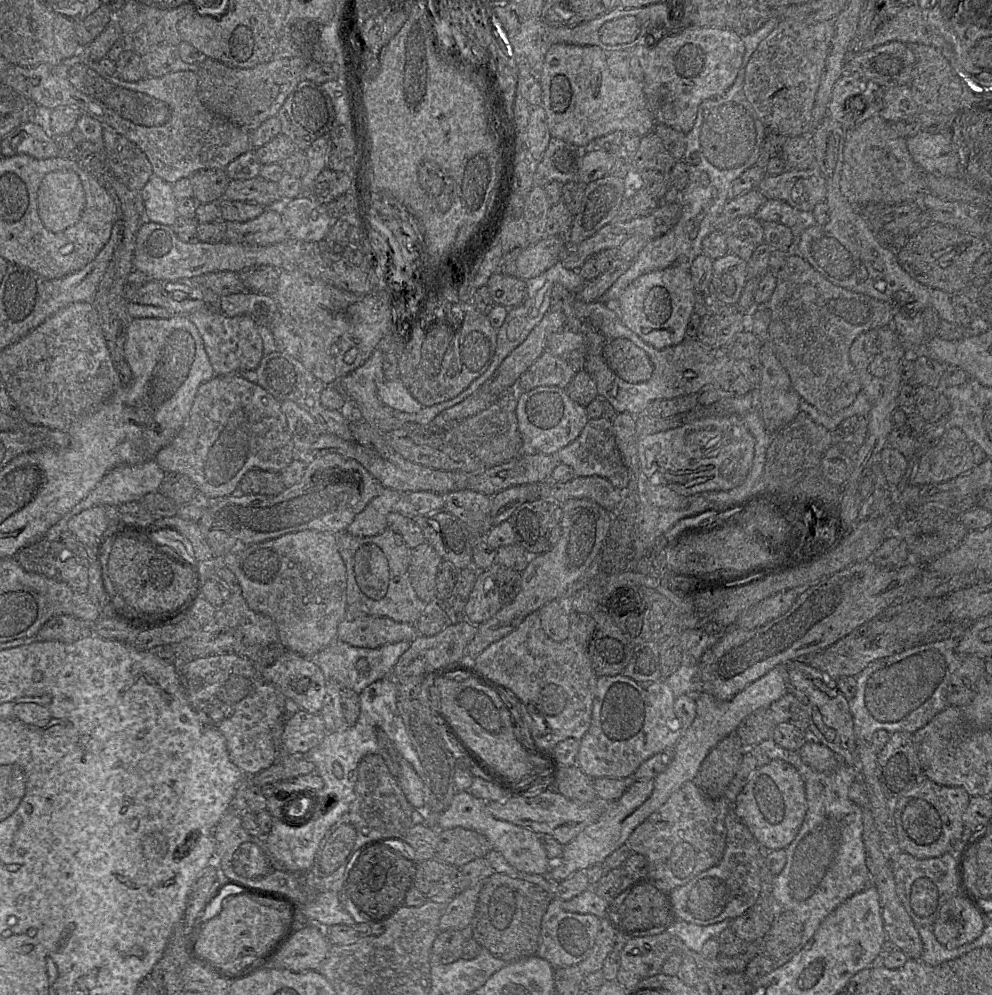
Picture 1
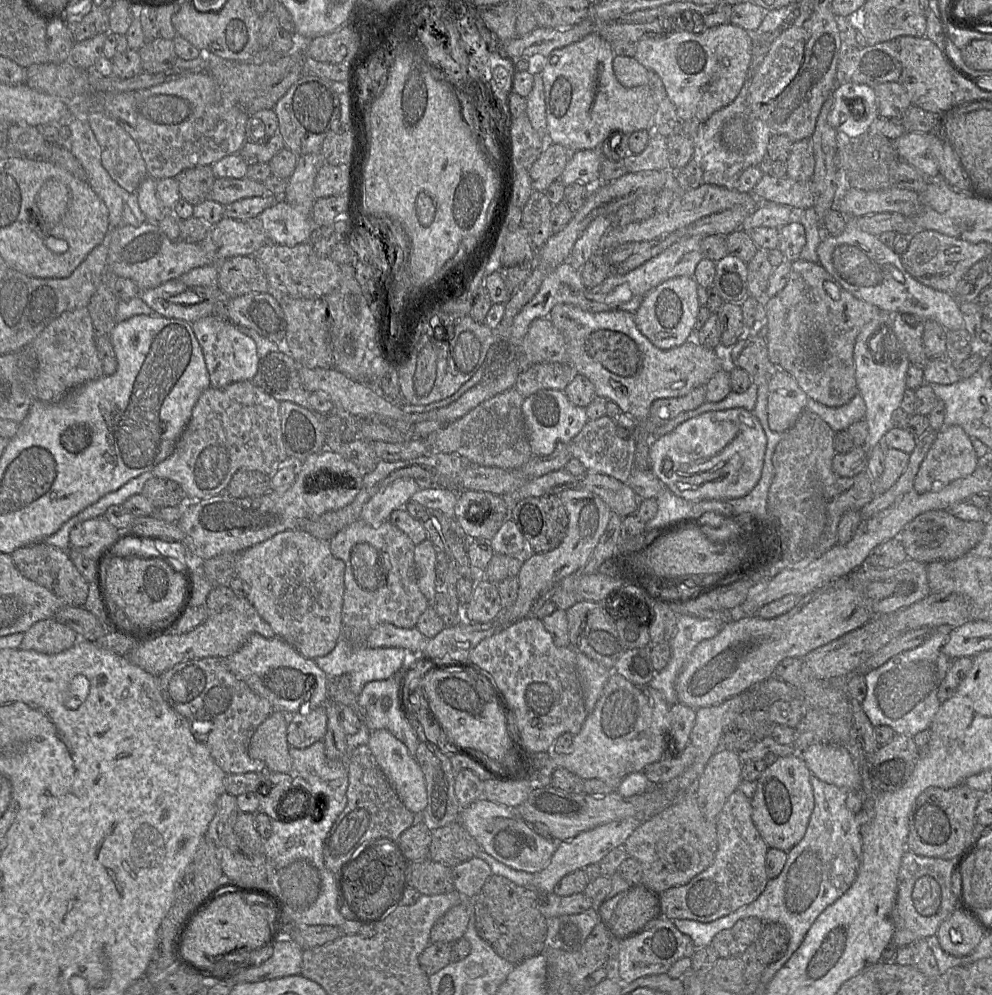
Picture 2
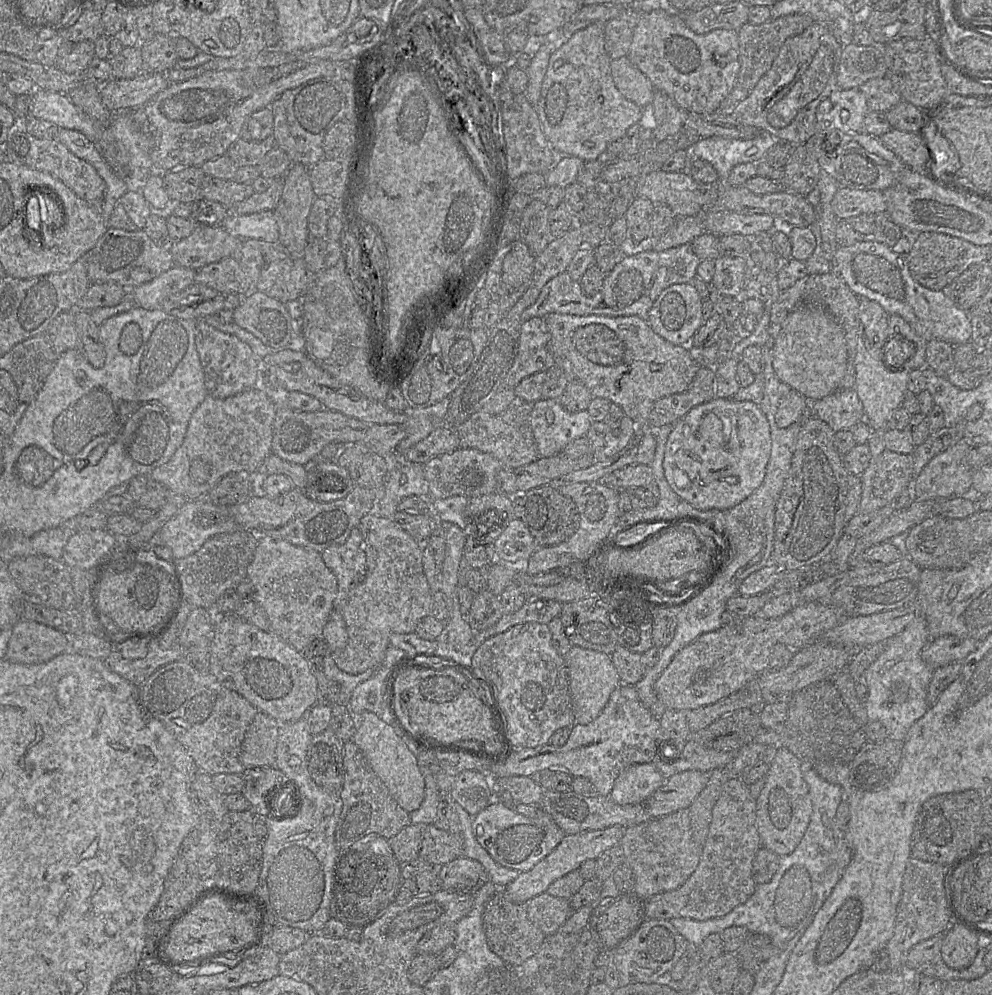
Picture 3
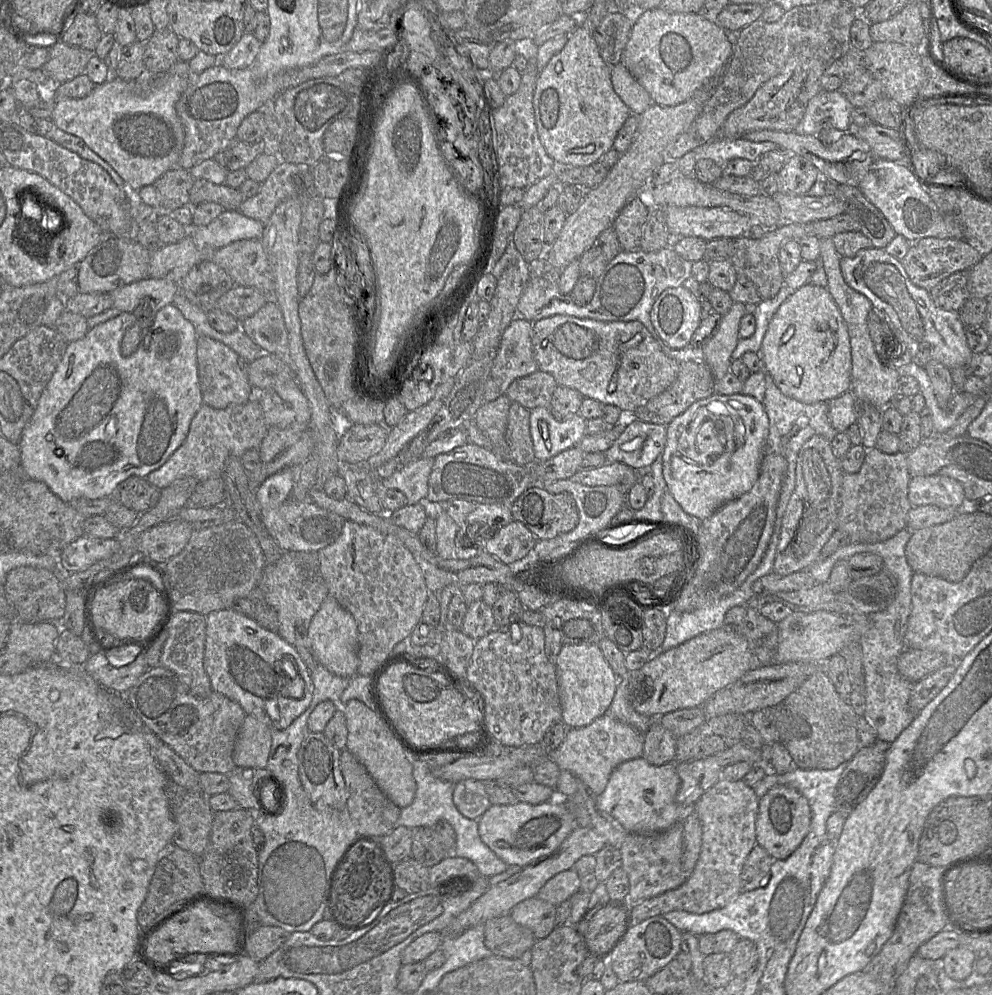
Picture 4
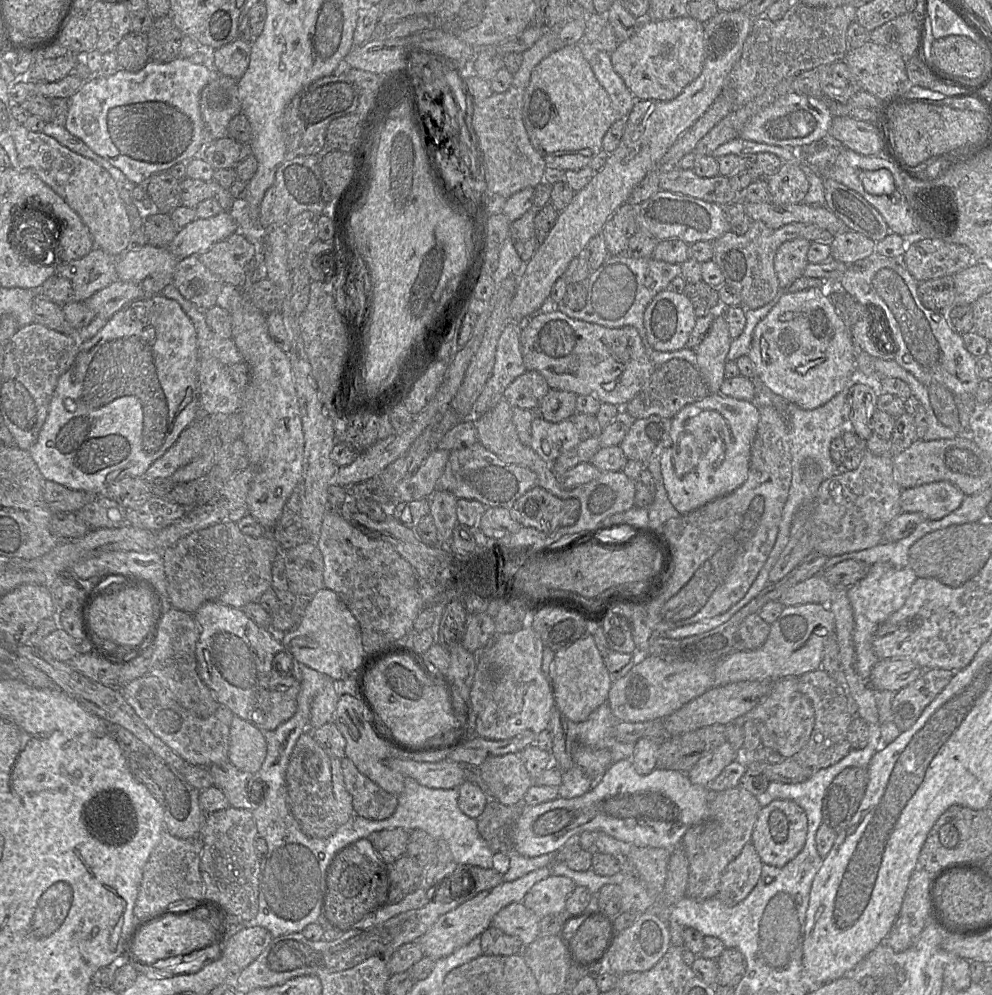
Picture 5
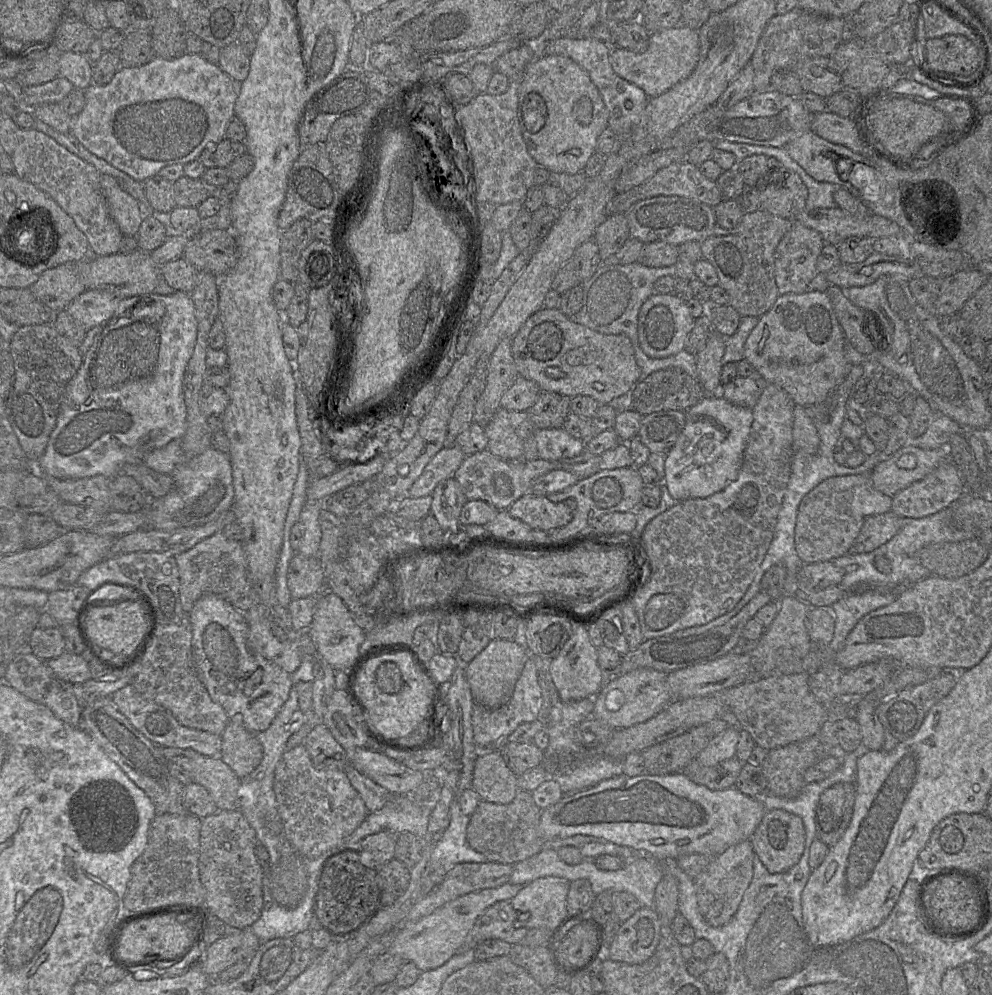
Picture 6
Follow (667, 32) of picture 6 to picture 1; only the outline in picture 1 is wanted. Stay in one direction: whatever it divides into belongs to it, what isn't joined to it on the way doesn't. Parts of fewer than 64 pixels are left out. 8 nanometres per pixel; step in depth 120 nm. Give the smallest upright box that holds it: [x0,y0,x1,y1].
[637,25,749,128]

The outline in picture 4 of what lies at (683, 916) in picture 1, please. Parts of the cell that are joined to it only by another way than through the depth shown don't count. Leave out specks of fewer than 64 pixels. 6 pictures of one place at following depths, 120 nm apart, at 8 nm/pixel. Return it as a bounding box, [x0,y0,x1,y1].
[625,779,759,923]

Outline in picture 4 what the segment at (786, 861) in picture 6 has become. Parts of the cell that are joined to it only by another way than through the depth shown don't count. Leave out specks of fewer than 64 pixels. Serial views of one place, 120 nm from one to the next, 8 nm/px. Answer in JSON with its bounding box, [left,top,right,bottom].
[756,785,811,860]

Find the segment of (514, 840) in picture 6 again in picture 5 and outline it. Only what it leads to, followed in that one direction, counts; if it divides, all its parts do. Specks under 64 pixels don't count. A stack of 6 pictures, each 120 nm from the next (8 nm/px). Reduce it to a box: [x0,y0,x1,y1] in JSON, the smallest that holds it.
[476,799,524,857]

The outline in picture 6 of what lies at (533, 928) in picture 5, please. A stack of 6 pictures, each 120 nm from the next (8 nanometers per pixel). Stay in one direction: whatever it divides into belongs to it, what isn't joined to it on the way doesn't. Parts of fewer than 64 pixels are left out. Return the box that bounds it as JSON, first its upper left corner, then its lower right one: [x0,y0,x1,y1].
[459,900,528,951]

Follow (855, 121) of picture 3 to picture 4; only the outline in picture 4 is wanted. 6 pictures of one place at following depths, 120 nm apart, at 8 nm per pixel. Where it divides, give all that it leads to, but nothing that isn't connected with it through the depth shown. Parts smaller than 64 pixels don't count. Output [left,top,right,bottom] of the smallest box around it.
[793,90,853,137]

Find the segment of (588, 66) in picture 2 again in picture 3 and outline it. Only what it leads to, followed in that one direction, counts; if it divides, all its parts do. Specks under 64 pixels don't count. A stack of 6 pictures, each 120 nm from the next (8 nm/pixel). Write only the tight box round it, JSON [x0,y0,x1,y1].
[535,21,649,161]

